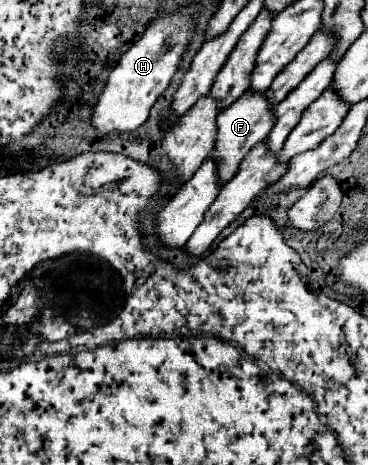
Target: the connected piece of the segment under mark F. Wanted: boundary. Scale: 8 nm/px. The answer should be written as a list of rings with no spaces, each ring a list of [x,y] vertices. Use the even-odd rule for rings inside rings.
[[[244,94],[242,100],[238,100],[238,104],[232,104],[230,108],[226,108],[226,112],[218,114],[218,132],[216,132],[216,140],[214,140],[214,152],[210,158],[214,158],[216,164],[216,176],[220,186],[224,186],[228,180],[234,178],[234,174],[240,168],[242,158],[258,144],[262,142],[270,128],[274,124],[274,116],[272,116],[272,106],[266,104],[266,96],[264,94]]]

